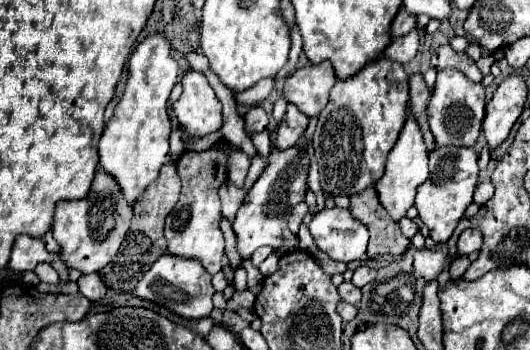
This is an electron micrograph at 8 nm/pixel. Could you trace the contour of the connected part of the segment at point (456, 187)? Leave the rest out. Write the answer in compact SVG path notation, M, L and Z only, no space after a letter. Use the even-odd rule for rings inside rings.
M460 148L458 152L468 152L468 158L474 158L474 168L468 168L468 178L464 180L458 180L454 184L434 184L430 178L418 188L418 194L416 194L416 210L418 210L418 216L420 220L428 226L430 230L430 238L436 242L436 244L442 244L442 242L448 242L448 238L452 236L454 228L458 226L460 218L464 216L468 204L472 202L472 192L476 188L476 182L478 182L478 168L476 168L476 154L472 148Z

